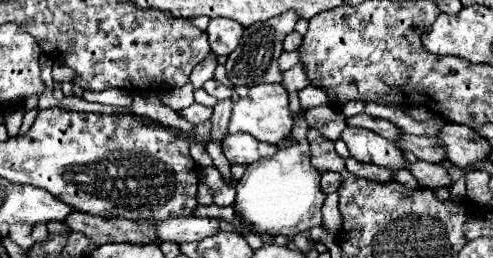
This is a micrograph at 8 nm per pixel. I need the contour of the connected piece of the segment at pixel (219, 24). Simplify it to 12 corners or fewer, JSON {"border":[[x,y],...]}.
{"border":[[211,20],[211,50],[227,56],[239,46],[243,26],[235,20]]}

